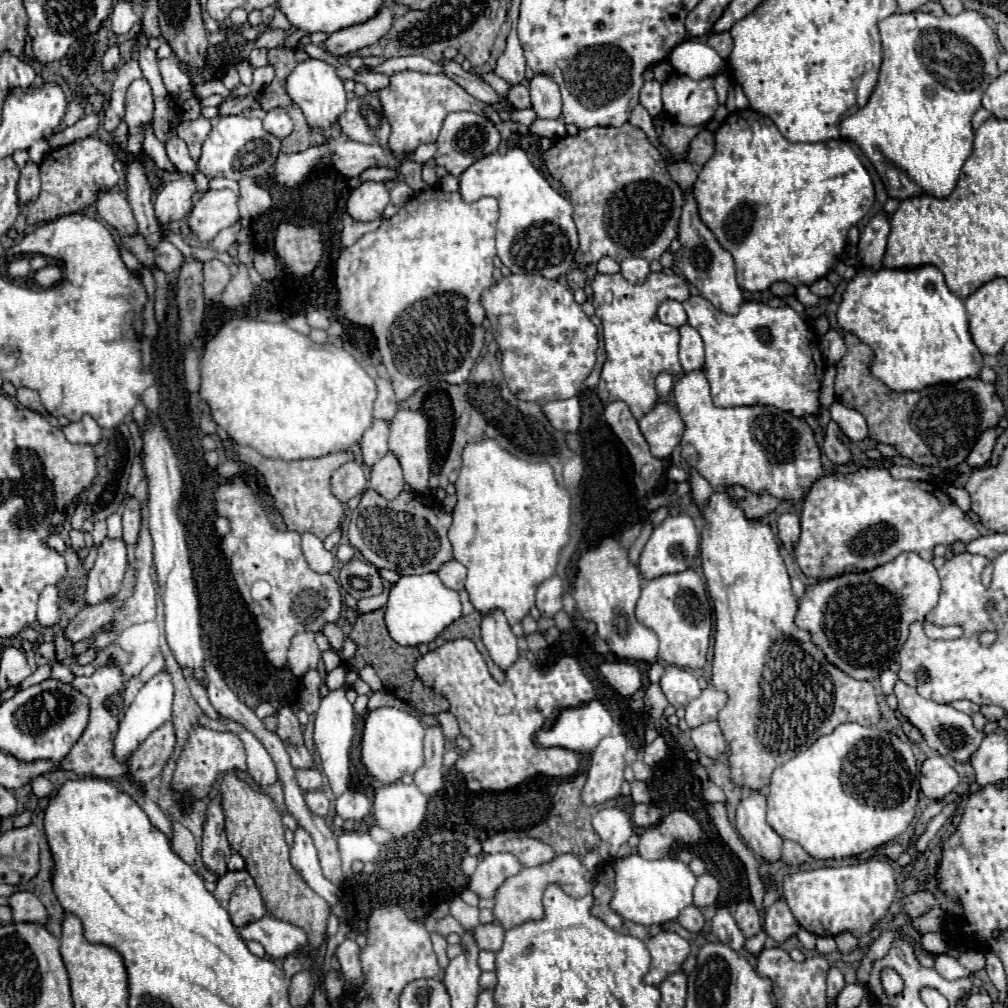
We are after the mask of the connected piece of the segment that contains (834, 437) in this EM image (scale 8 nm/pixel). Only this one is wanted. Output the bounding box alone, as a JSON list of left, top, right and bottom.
[823,420,851,464]

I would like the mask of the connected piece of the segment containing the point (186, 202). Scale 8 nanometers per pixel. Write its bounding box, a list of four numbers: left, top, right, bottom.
[155,172,197,224]

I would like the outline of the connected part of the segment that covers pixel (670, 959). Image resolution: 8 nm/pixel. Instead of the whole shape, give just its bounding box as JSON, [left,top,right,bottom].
[643,932,689,986]

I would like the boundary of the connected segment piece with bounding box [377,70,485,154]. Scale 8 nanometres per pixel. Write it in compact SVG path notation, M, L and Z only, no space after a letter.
M399 72L391 76L391 84L377 92L383 104L383 112L391 124L391 138L389 148L395 154L411 152L419 144L435 142L441 130L441 124L449 112L457 110L471 110L483 114L485 104L477 98L469 96L457 82L453 82L445 74L423 74L423 72Z

